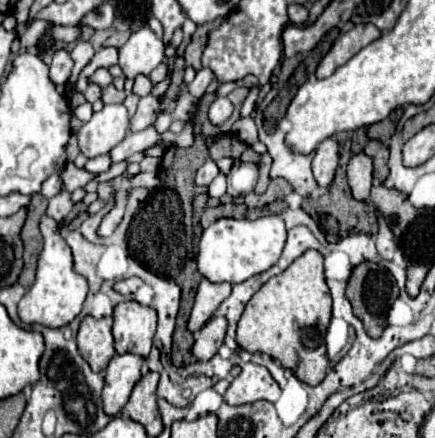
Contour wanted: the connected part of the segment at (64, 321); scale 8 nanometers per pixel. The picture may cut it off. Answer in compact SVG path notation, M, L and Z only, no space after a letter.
M46 214L40 221L40 231L45 238L45 246L39 256L37 278L19 302L19 318L25 324L41 324L47 328L67 326L75 316L79 316L85 296L87 296L87 282L83 276L75 274L71 248L67 246L67 242L57 231L57 225L58 223Z

